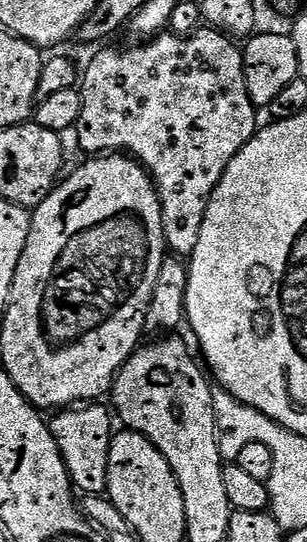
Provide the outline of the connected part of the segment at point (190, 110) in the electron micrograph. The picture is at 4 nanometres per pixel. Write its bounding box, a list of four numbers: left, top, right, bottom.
[76,26,260,257]

